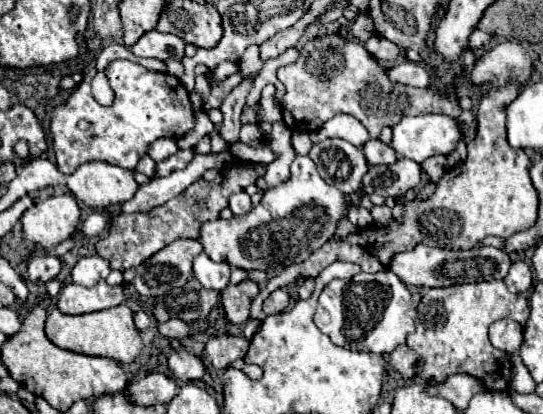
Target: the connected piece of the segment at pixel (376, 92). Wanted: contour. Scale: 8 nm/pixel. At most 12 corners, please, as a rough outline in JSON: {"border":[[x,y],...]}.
{"border":[[356,39],[306,41],[280,67],[282,117],[316,131],[338,113],[372,139],[402,117],[460,117],[458,87],[394,85]]}

